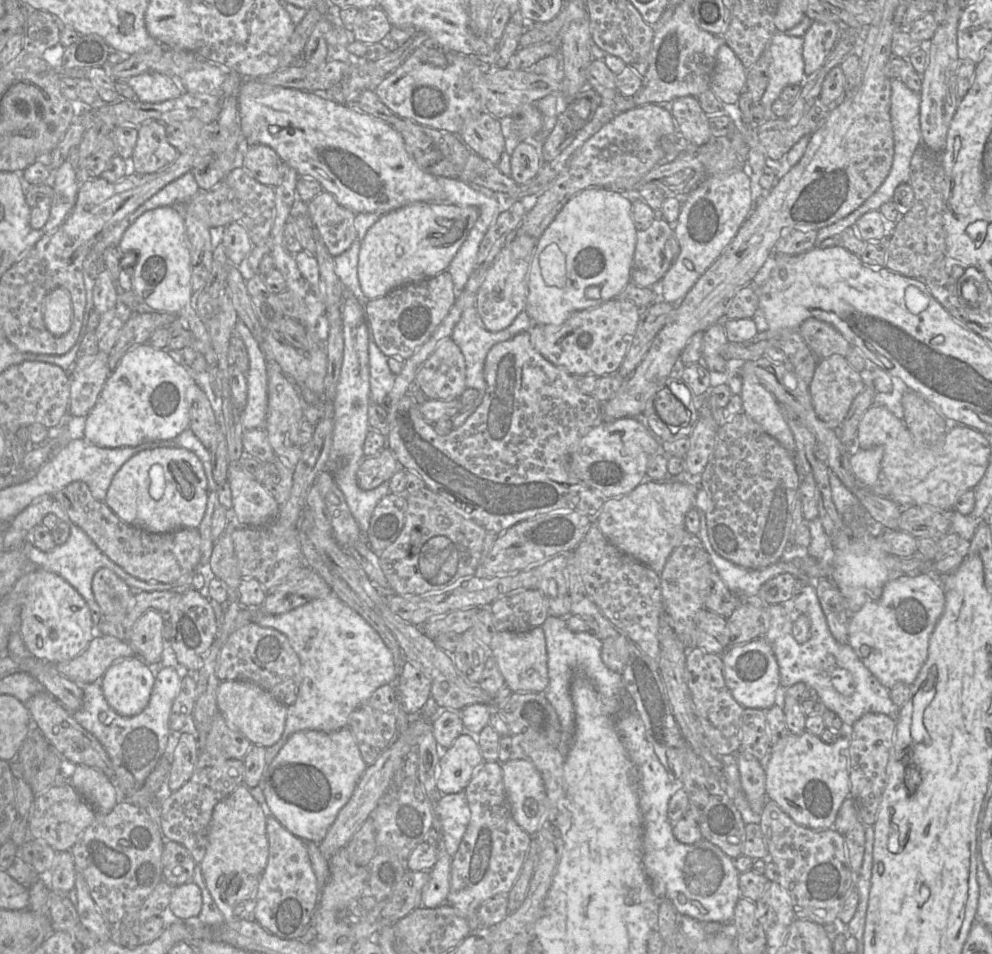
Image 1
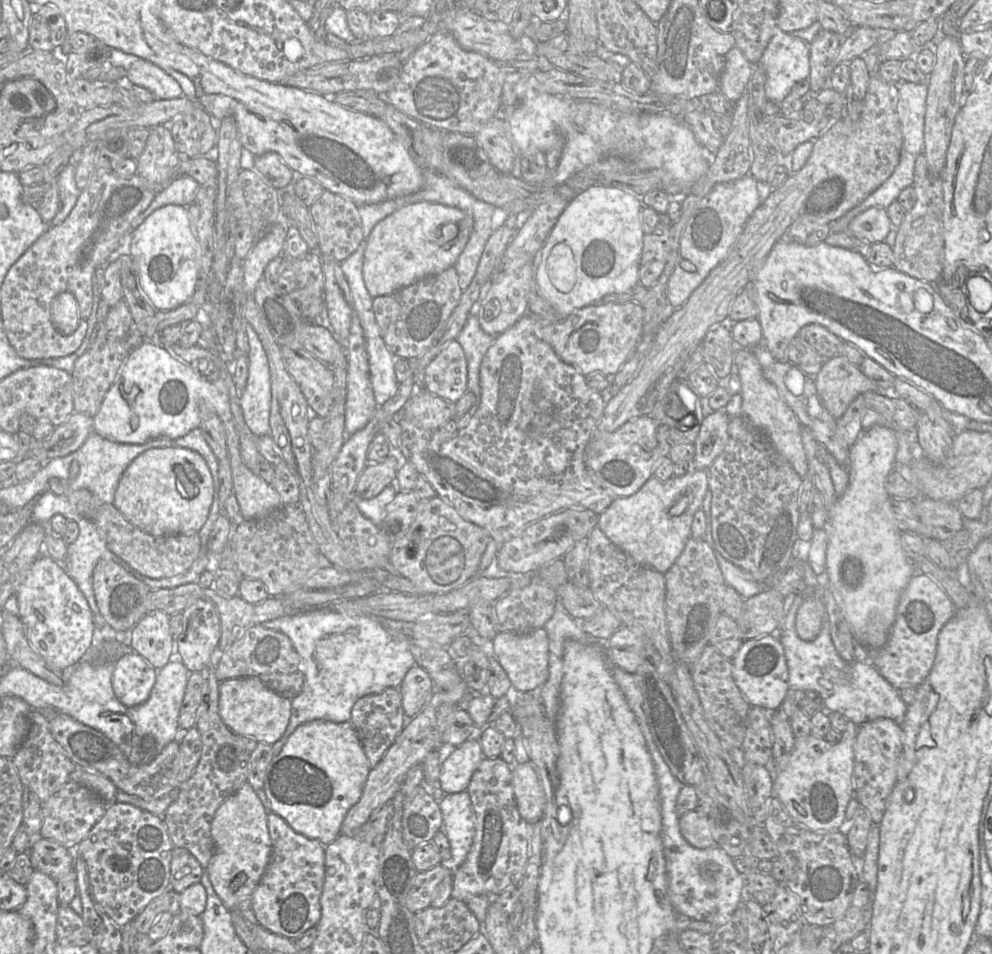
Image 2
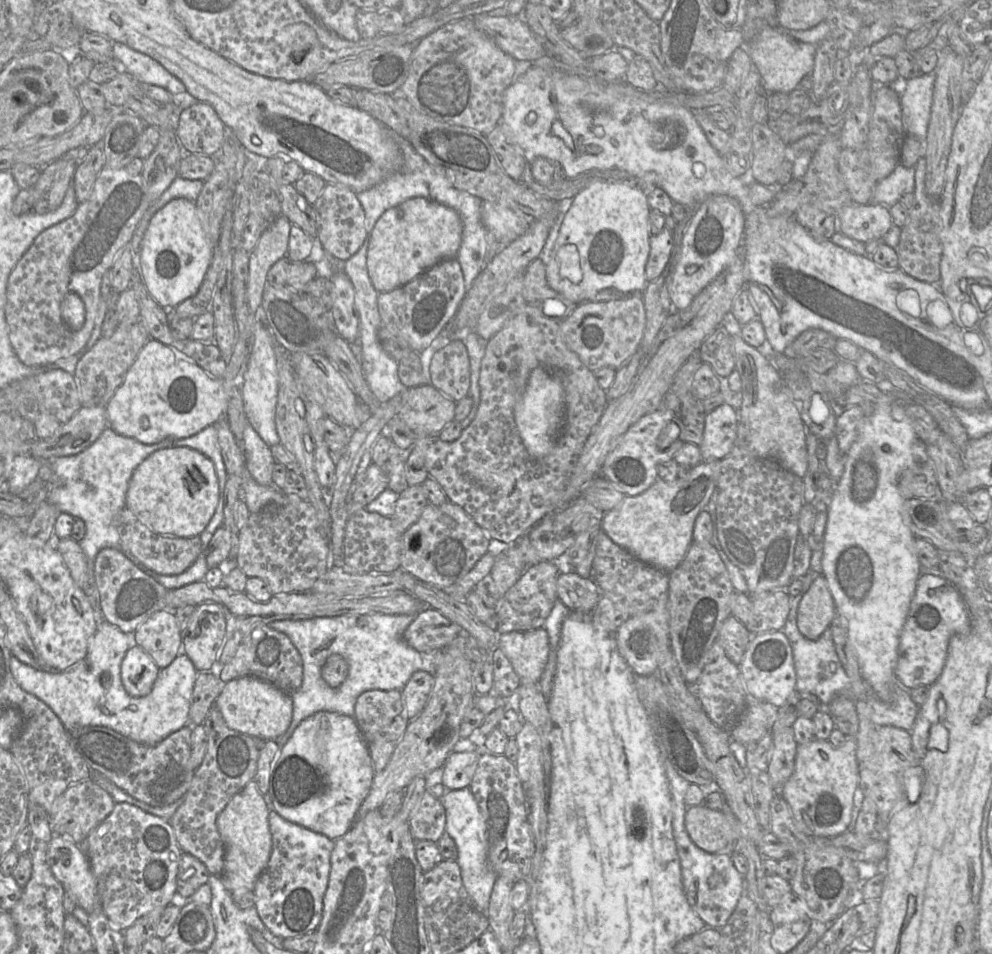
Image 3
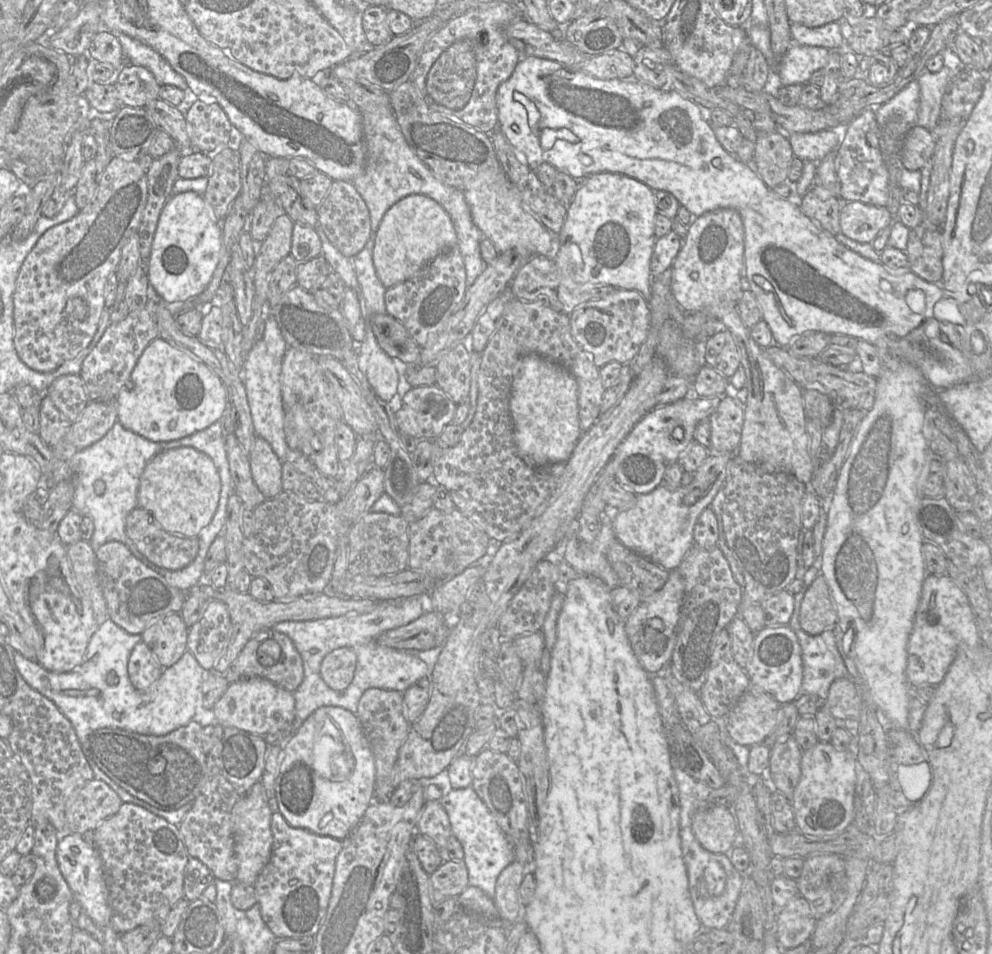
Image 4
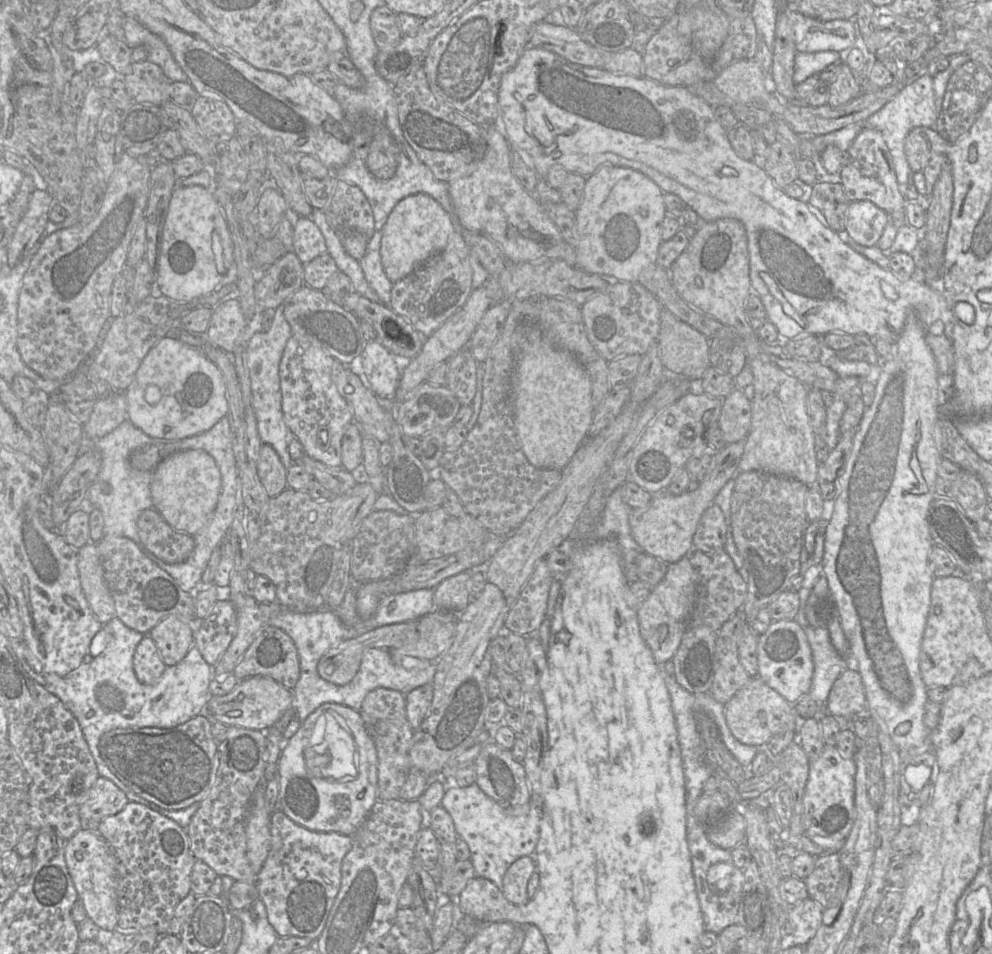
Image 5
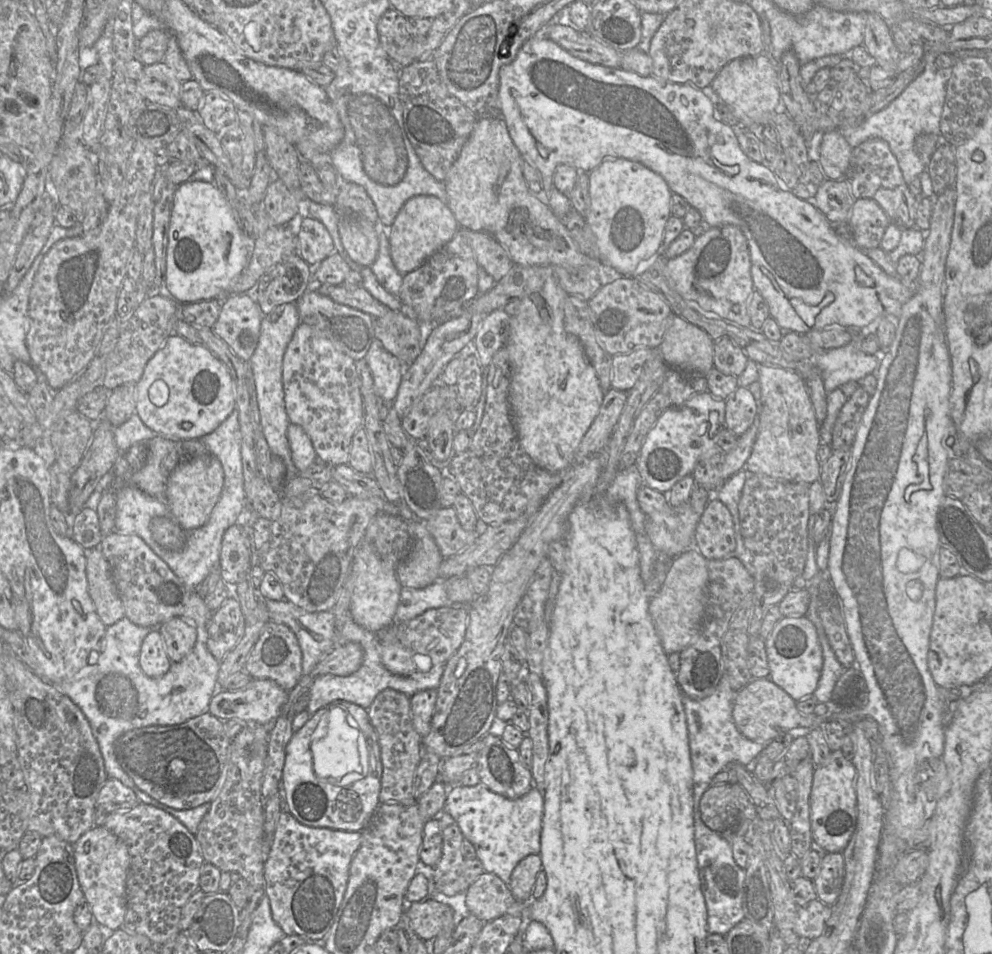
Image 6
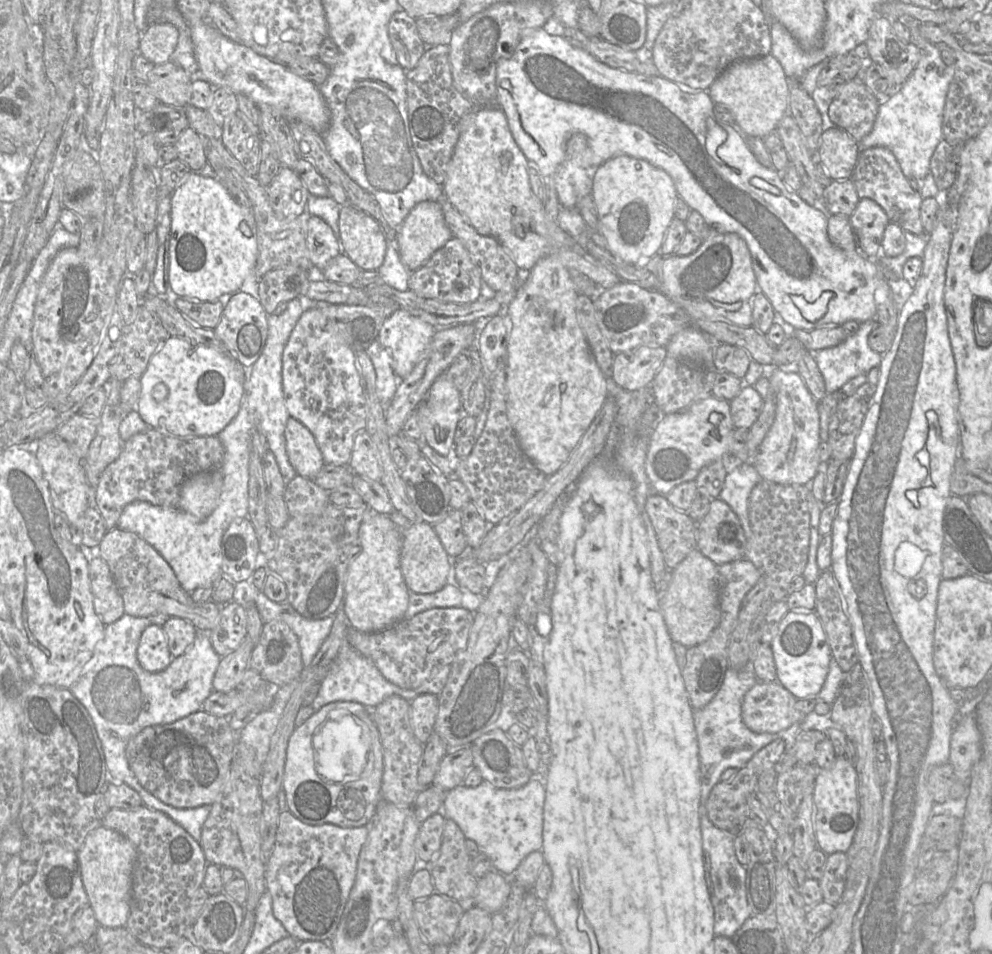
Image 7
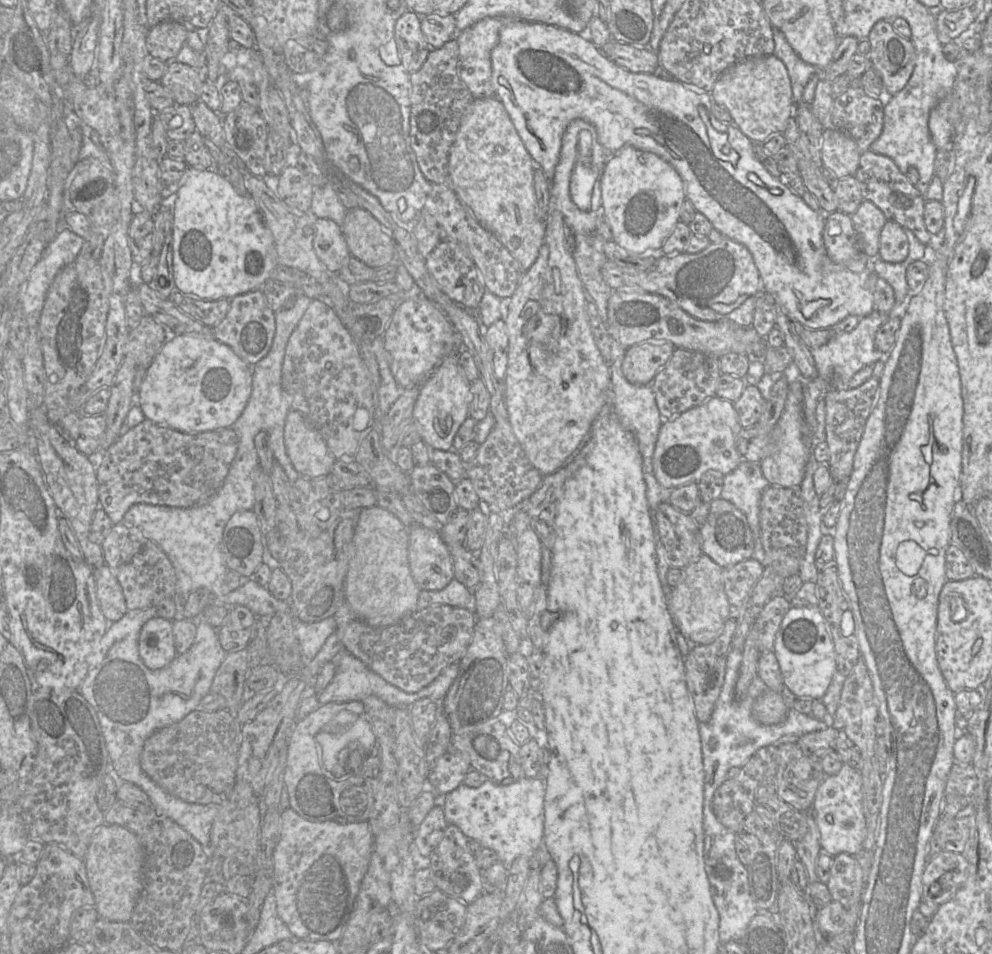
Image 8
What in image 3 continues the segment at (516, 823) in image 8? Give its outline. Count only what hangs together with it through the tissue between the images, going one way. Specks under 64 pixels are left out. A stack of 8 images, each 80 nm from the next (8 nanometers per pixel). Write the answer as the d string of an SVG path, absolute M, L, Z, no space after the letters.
M468 787L450 790L440 801L446 812L445 832L452 837L458 849L457 863L461 870L464 894L477 910L486 913L498 875L488 863L486 825L479 806Z

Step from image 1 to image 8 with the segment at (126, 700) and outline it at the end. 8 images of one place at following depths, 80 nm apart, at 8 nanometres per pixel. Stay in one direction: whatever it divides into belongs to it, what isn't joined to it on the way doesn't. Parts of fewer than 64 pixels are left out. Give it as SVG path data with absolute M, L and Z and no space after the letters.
M152 618L142 627L139 635L139 655L152 670L169 665L178 655L172 633L172 620Z

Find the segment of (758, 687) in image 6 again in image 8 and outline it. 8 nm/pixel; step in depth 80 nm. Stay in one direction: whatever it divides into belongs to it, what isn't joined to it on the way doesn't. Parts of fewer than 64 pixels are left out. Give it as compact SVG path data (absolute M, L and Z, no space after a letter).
M788 688L782 692L767 689L753 703L753 718L765 725L778 724L787 717L790 705L797 698Z

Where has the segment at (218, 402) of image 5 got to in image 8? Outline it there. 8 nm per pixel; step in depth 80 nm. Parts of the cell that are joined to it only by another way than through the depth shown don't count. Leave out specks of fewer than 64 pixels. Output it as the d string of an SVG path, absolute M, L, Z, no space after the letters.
M177 334L167 339L147 368L136 393L136 404L146 419L180 432L199 433L231 427L243 412L251 390L251 365L237 356L230 347L214 337Z

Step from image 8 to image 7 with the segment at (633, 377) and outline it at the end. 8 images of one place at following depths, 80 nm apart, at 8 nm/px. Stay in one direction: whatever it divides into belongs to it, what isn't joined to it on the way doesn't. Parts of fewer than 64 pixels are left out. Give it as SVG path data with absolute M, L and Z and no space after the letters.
M641 345L616 353L612 361L612 377L619 386L629 391L650 387L666 357L666 348L662 346Z

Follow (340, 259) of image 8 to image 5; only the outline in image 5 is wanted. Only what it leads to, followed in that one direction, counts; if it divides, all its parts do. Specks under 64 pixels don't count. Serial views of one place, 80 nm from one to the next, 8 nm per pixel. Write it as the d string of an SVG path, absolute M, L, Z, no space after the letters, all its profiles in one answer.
M310 217L295 222L291 250L303 264L327 252L324 236Z

